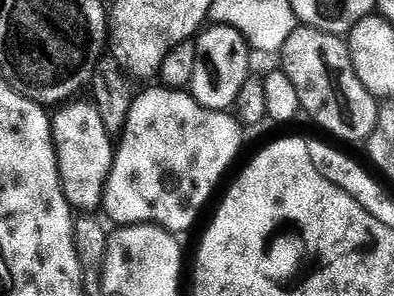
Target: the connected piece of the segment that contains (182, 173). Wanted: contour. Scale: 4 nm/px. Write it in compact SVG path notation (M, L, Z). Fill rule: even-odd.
M156 86L157 88L149 88L146 92L138 91L133 97L133 105L130 108L129 117L126 120L126 126L122 136L118 139L115 150L118 152L161 152L161 228L167 229L174 234L182 234L197 220L197 215L205 208L205 203L213 196L213 191L217 188L217 183L225 176L225 171L232 166L237 160L237 155L241 152L241 130L243 124L236 115L229 112L212 112L203 106L199 106L199 102L195 97L185 90L176 88L167 88L164 86Z

